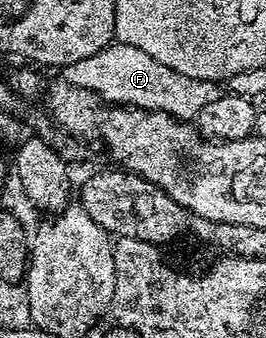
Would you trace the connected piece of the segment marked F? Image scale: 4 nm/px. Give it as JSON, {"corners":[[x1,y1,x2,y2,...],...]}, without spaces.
{"corners":[[117,42,100,50,100,54,92,54,92,58,72,62,64,69,64,79,68,84,96,93,105,103,147,108,149,112,163,112,183,122,193,121,208,102,216,102,216,98,224,95,221,83,188,78,188,74,180,74,172,70,172,66,164,66,164,62,156,62,152,54]]}

